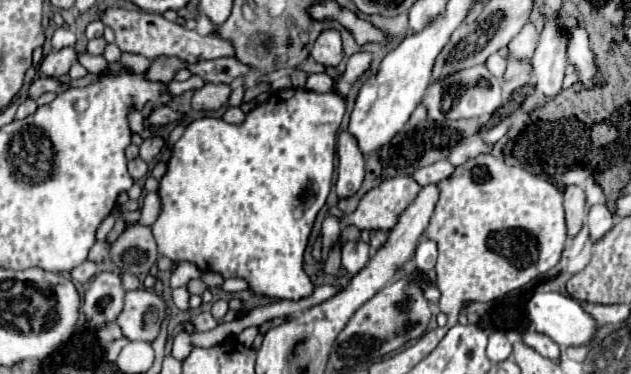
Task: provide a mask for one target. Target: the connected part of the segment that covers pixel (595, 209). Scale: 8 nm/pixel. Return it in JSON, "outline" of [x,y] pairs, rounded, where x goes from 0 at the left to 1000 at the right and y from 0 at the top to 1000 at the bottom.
{"outline":[[[945,545],[935,556],[932,572],[932,604],[935,604],[935,642],[948,647],[954,631],[964,626],[964,615],[973,604],[970,572],[957,545]]]}

